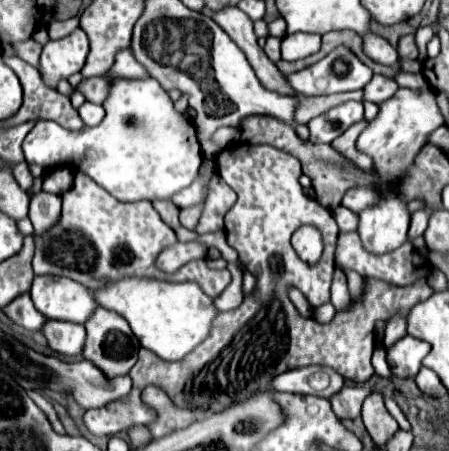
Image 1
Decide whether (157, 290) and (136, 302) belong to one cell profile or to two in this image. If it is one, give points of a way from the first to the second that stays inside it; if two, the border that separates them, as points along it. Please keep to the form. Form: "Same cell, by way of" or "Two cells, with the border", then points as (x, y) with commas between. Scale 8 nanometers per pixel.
Same cell, by way of (148, 300)

